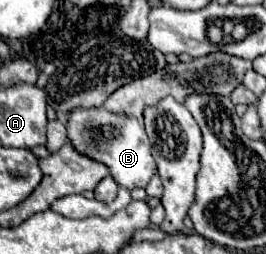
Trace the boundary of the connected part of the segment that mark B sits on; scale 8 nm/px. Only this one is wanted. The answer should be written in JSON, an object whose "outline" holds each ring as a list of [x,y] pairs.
{"outline":[[[91,107],[91,109],[73,109],[69,111],[67,119],[67,141],[73,145],[73,149],[97,163],[103,163],[111,177],[125,189],[137,189],[145,187],[149,179],[157,173],[155,159],[151,155],[151,143],[147,143],[147,133],[143,131],[143,123],[135,117],[121,115],[121,113],[109,113],[103,107]]]}

